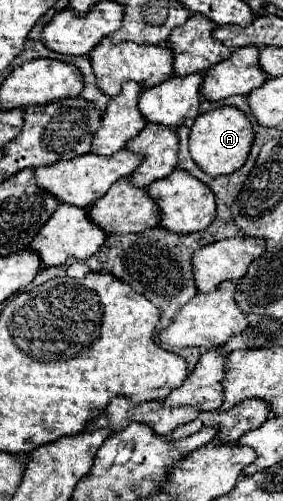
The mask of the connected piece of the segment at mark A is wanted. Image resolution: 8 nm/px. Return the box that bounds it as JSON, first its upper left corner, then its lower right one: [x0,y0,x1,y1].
[188,106,254,178]

